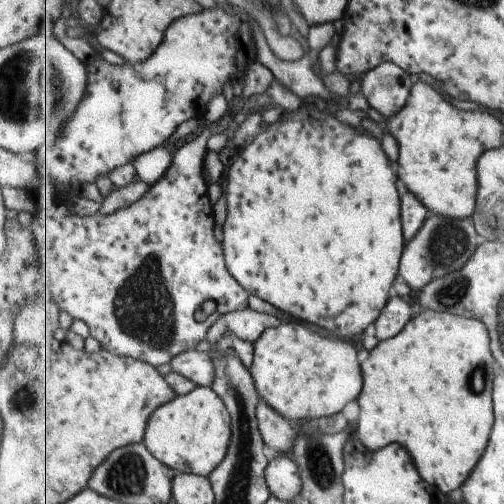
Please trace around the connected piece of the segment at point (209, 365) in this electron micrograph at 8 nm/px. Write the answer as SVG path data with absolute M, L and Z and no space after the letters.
M182 352L171 360L170 366L177 374L191 379L199 387L211 387L217 378L215 360L208 352Z

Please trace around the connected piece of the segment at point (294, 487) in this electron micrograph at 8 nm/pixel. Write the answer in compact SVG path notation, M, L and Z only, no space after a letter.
M289 454L275 457L266 468L267 484L273 497L282 501L302 495L304 482L299 465Z

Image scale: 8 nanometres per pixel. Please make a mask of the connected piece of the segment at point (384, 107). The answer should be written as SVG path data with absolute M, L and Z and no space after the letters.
M392 62L380 64L361 79L362 94L369 106L386 119L397 115L406 106L414 86L410 73Z

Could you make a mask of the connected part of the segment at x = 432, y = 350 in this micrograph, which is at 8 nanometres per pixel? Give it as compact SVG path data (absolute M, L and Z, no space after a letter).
M424 309L397 336L380 341L364 355L364 387L362 395L356 398L359 413L355 431L362 446L378 451L391 443L403 444L415 456L418 471L429 484L439 487L445 496L458 494L480 463L493 432L494 380L501 372L495 360L489 330L483 322Z

